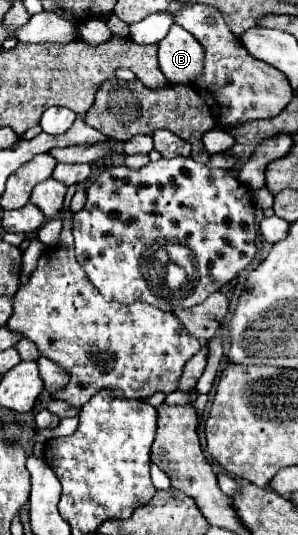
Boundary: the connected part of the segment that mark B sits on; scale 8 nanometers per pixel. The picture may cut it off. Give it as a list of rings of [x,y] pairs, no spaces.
[[[172,24],[166,38],[158,44],[160,70],[164,72],[170,84],[190,84],[202,74],[202,52],[204,48],[190,32],[186,32],[178,24]]]

